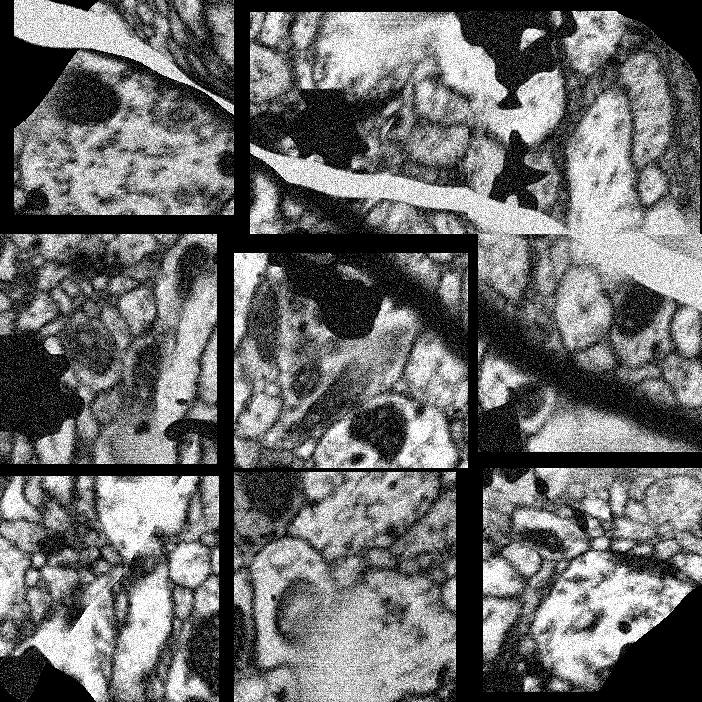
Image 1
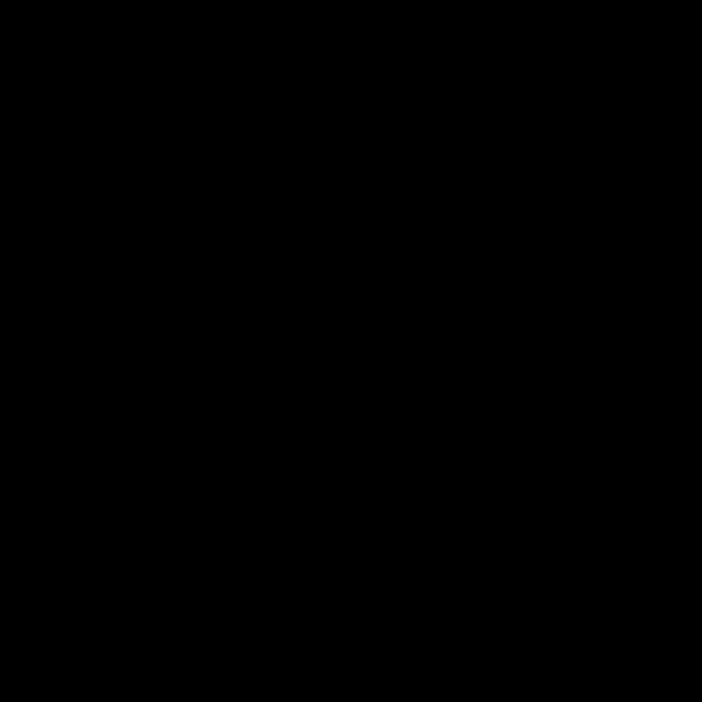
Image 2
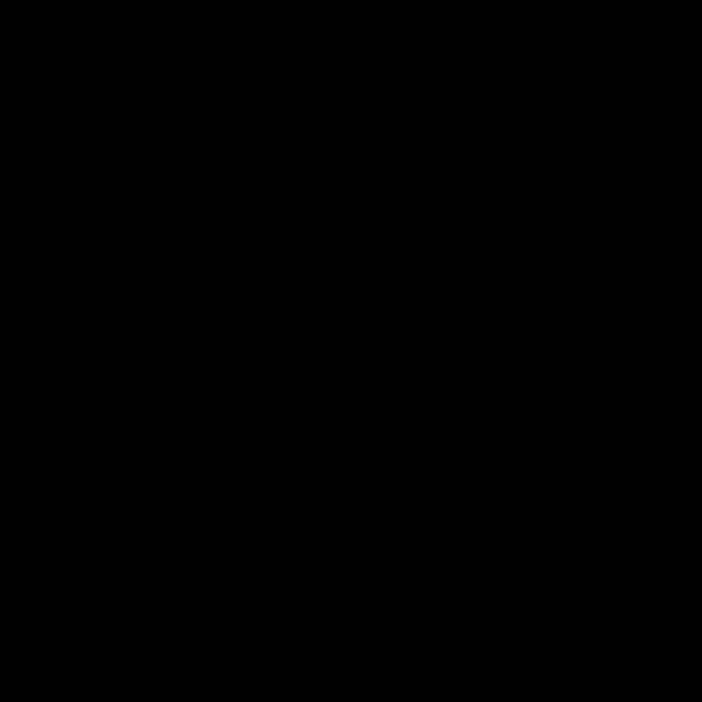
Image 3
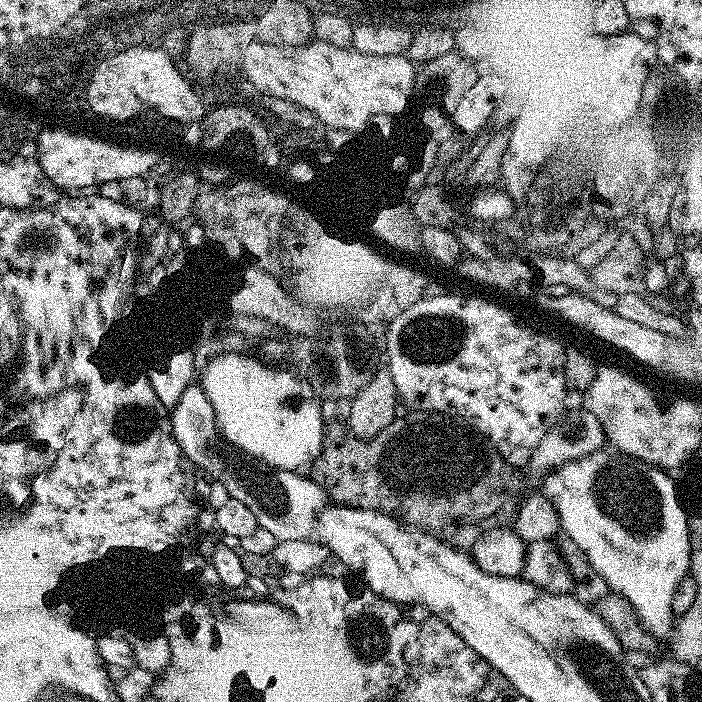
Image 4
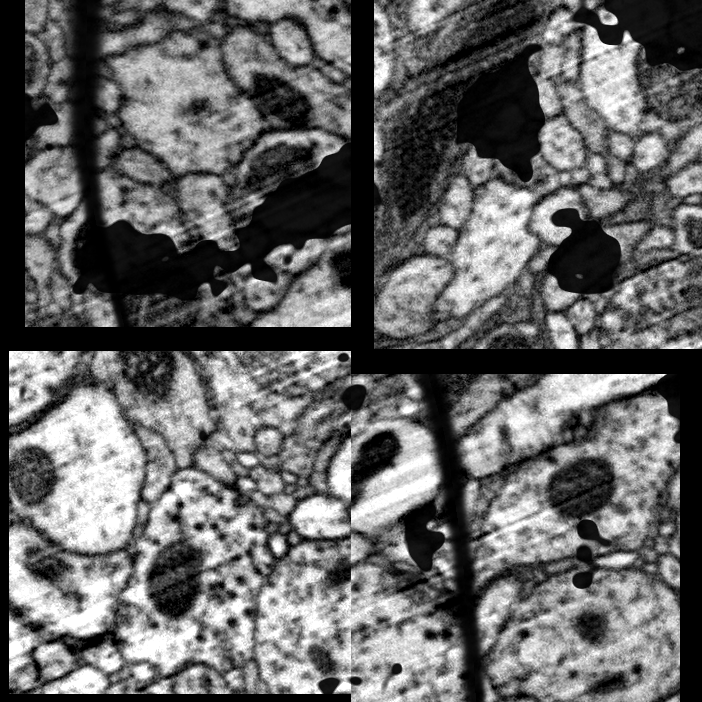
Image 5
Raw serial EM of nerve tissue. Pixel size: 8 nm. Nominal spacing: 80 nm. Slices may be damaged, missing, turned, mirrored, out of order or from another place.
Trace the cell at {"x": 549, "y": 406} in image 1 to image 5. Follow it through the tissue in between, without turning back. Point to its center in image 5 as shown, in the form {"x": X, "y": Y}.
{"x": 56, "y": 175}

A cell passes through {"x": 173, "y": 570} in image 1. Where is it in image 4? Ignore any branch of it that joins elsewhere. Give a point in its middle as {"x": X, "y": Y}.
{"x": 498, "y": 553}

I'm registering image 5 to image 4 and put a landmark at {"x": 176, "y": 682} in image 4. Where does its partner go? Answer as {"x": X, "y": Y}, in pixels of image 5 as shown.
{"x": 559, "y": 697}

